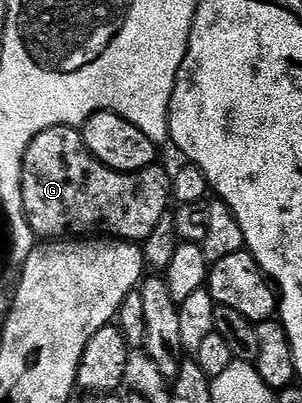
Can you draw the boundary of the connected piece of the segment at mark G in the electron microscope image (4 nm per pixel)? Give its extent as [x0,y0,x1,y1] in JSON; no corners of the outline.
[21,124,172,242]

